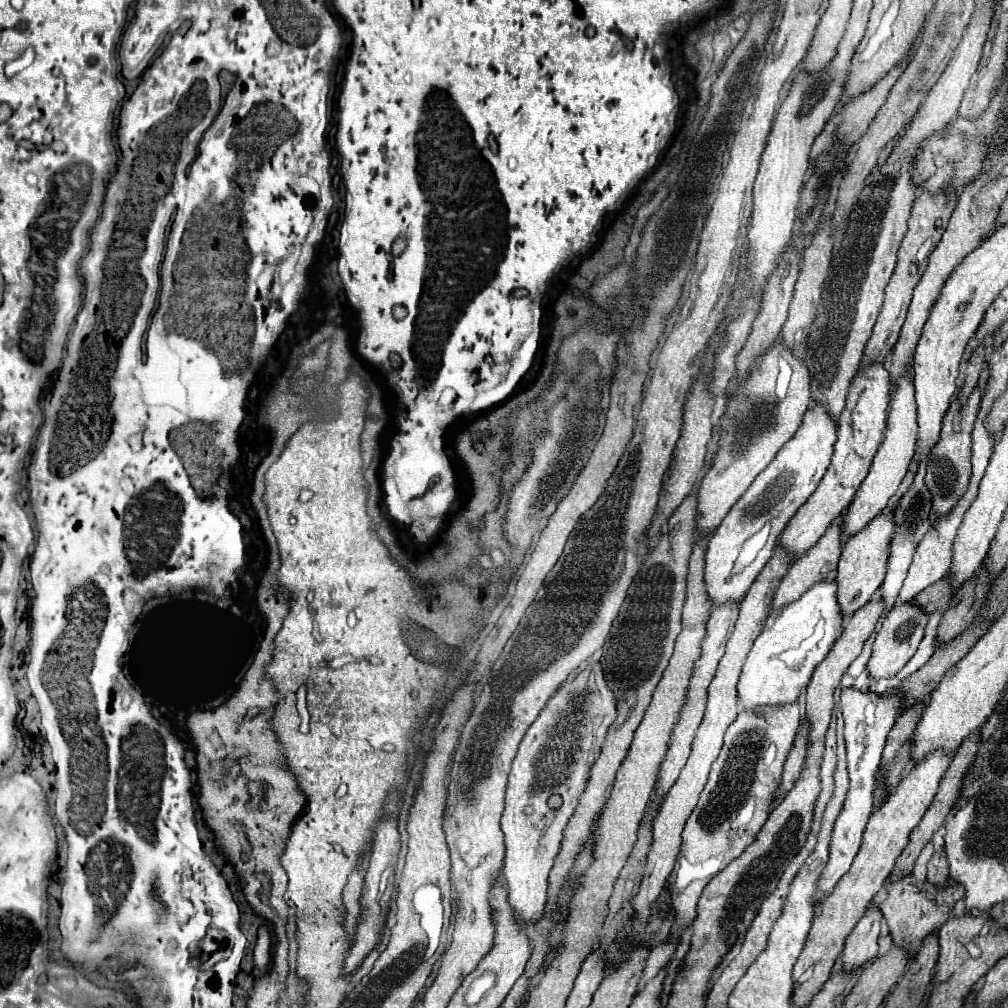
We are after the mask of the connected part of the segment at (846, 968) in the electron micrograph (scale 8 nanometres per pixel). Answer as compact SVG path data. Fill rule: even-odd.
M871 903L869 909L865 911L865 917L857 923L857 927L845 941L845 951L841 955L843 973L853 973L877 957L879 923L881 923L881 911Z

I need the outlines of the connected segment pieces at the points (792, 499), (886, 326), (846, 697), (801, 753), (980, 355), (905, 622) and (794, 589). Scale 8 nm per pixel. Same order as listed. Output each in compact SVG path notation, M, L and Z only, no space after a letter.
M815 403L809 407L801 419L797 433L781 447L769 467L755 477L749 489L723 517L717 531L709 537L705 553L705 589L709 601L715 607L723 603L737 605L751 589L753 581L773 555L777 539L787 521L809 499L809 495L823 479L833 455L833 445L837 441L835 427L837 425L825 405Z
M921 193L921 197L915 199L913 209L911 209L911 217L907 221L907 233L905 233L905 239L901 241L901 247L899 247L897 267L895 267L893 277L891 277L891 281L889 281L889 285L885 289L885 301L883 301L879 319L875 323L873 335L871 335L871 339L869 339L867 347L865 347L863 363L869 363L873 359L883 361L885 355L897 343L901 327L903 327L903 321L905 321L905 315L907 315L907 307L909 307L909 301L911 301L911 295L913 295L913 289L915 289L915 285L919 283L921 275L927 269L927 257L937 247L937 243L941 241L943 231L947 229L947 223L949 223L949 217L951 217L953 209L955 209L955 203L957 203L955 193L937 195L937 197L933 197L929 193Z
M843 689L841 691L841 713L845 719L843 735L845 735L845 747L847 747L847 771L849 771L849 791L843 803L843 809L833 825L831 833L831 843L829 843L829 859L819 875L817 881L817 893L815 901L823 901L837 881L849 871L859 847L861 847L861 837L867 825L869 815L873 813L873 789L875 789L875 773L881 761L881 753L885 747L885 737L889 729L895 725L901 705L897 705L897 697L883 697L877 693L865 693L865 691L855 691L855 689Z
M803 719L801 721L801 727L797 729L797 735L795 735L795 741L793 741L793 749L789 751L787 755L787 761L783 765L783 775L781 775L781 783L773 795L773 801L785 797L795 781L799 779L801 771L803 771L803 765L805 765L805 757L807 757L807 747L809 747L809 721Z
M977 349L977 351L971 355L971 359L969 359L967 377L965 377L963 387L959 389L959 393L963 393L963 399L973 391L973 385L977 385L979 375L981 375L981 371L983 371L983 365L985 365L985 349Z
M913 603L895 605L889 611L887 619L883 621L883 625L877 633L877 639L873 643L873 653L871 653L871 659L867 663L867 671L869 671L871 679L875 679L875 681L893 679L905 667L905 663L915 655L919 641L923 639L927 619L929 617L925 617L925 613L921 613L921 609L915 609Z
M837 519L827 529L827 533L821 537L821 541L809 553L805 553L805 557L797 559L789 567L787 575L781 579L781 583L773 595L771 615L777 615L785 605L797 601L807 589L811 589L811 585L823 581L829 571L837 569L841 547L843 547L839 523L841 523L841 519Z

